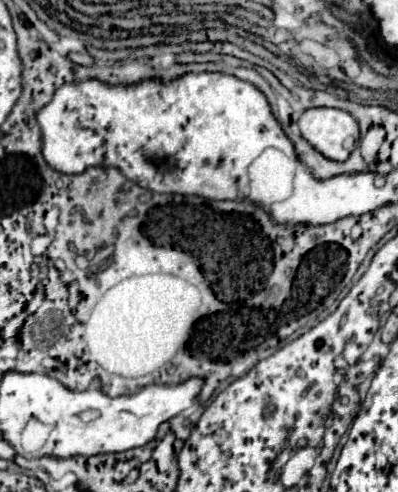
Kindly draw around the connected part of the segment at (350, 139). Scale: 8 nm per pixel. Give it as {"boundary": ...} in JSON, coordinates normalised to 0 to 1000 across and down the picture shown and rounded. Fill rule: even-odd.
{"boundary":[[[799,217],[759,230],[754,246],[759,278],[819,323],[869,327],[894,303],[905,262],[889,238],[859,222]]]}

